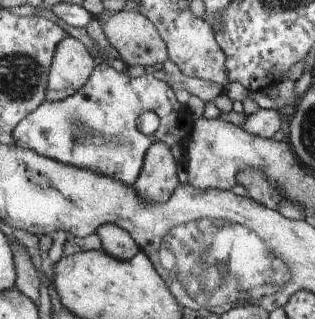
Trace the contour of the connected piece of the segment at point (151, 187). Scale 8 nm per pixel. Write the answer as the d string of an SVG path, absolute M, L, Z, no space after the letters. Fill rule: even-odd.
M153 143L145 155L140 177L134 183L137 195L150 203L163 203L177 188L177 165L167 144Z

